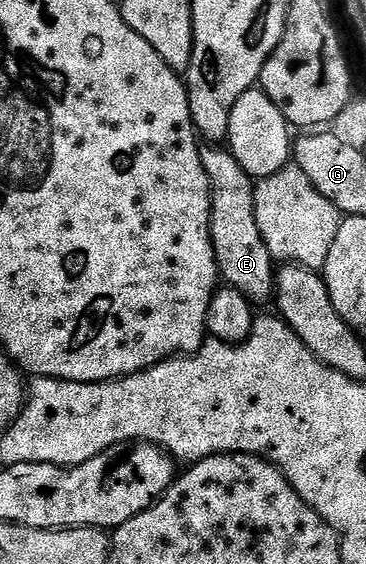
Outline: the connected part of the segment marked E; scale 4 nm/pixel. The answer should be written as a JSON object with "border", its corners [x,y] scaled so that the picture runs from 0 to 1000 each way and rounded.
{"border":[[[552,262],[549,280],[577,332],[577,431],[601,496],[623,511],[658,518],[694,543],[710,544],[721,534],[743,535],[757,488],[740,445],[730,445],[730,431],[719,431],[719,417],[708,417],[708,395],[697,395],[697,321],[623,262]]]}

